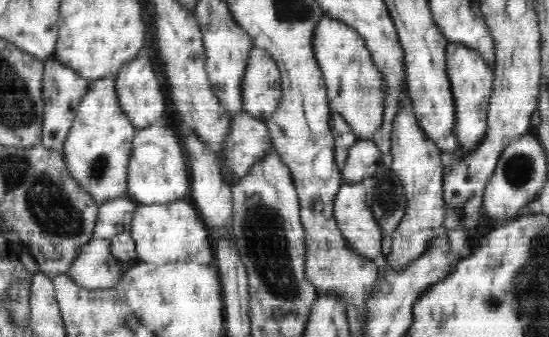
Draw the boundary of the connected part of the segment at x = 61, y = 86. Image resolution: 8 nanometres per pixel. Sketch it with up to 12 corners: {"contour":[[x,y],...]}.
{"contour":[[44,59],[40,145],[62,149],[90,82]]}

